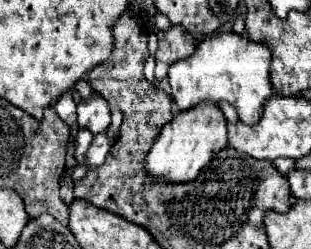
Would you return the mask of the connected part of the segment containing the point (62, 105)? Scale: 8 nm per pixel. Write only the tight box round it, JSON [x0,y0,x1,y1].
[54,94,76,126]

